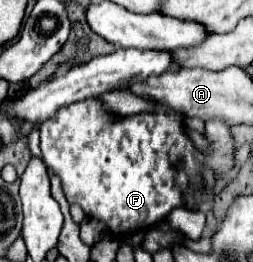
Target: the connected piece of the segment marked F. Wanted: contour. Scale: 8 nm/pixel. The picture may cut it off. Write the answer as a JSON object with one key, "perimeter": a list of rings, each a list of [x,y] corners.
{"perimeter":[[[87,98],[63,106],[63,110],[57,110],[53,118],[47,118],[47,122],[41,124],[43,162],[61,178],[67,202],[79,204],[87,216],[107,224],[115,236],[129,236],[133,230],[155,226],[165,220],[173,208],[183,206],[183,196],[175,184],[173,162],[181,160],[185,154],[199,156],[199,150],[183,132],[185,126],[181,124],[181,114],[163,104],[155,104],[155,108],[159,110],[155,114],[119,118],[105,112],[97,98]]]}

